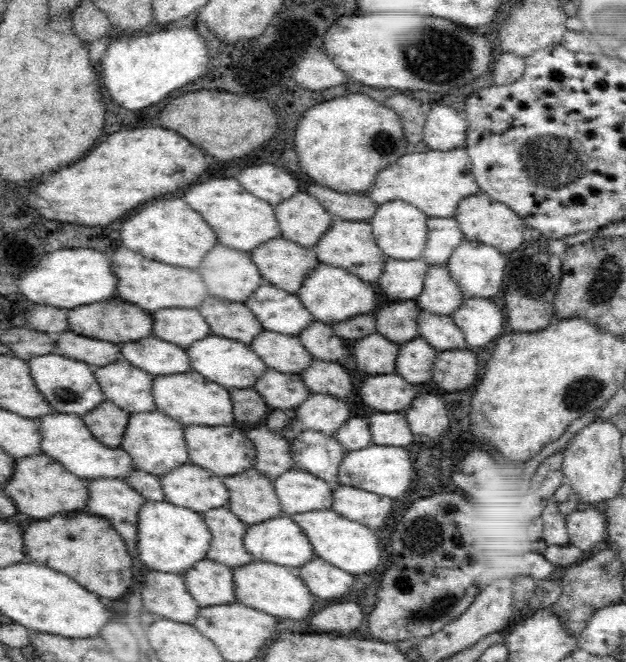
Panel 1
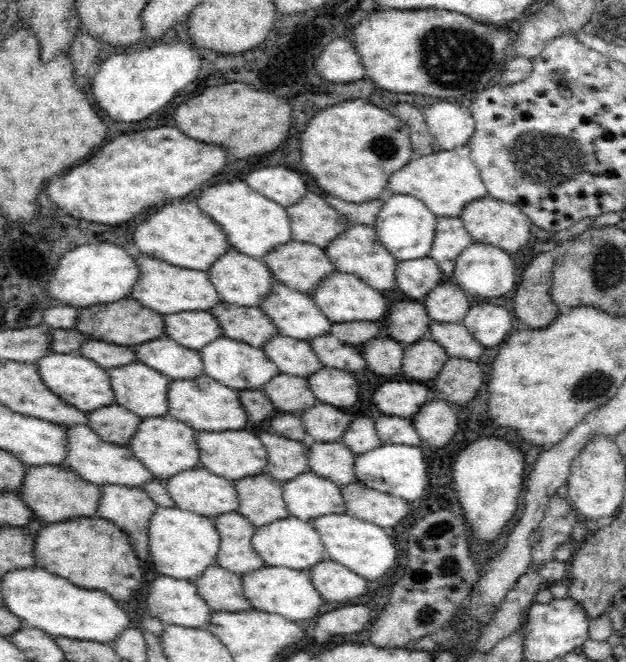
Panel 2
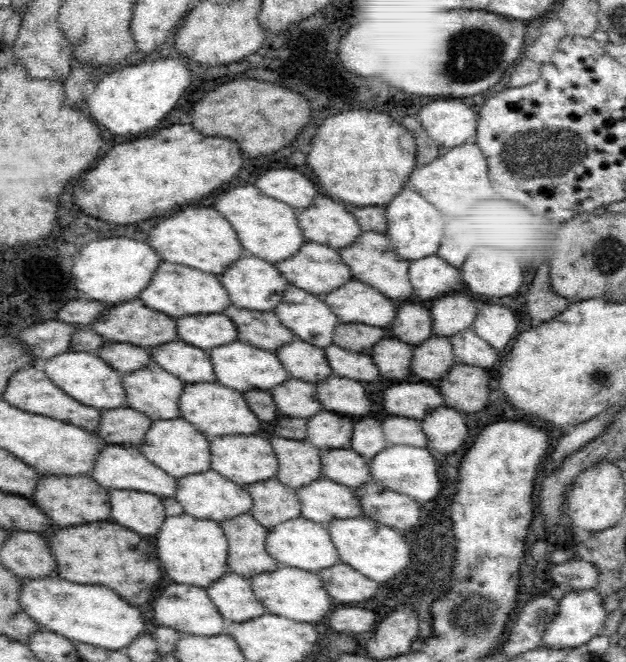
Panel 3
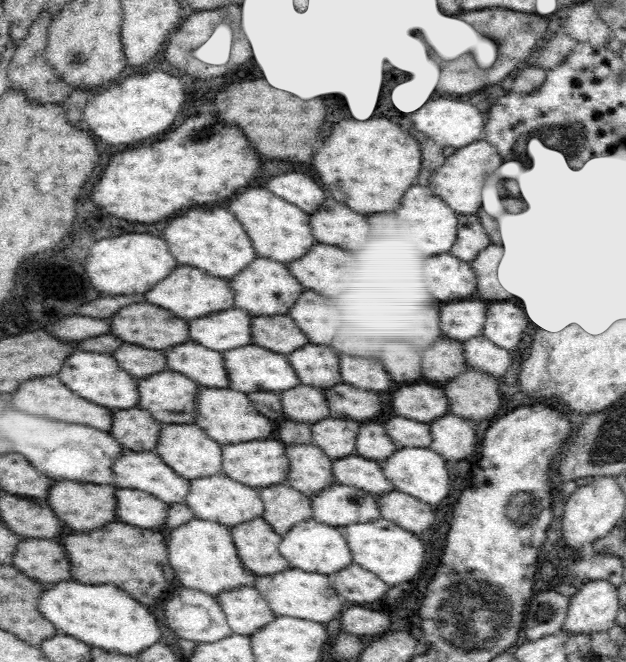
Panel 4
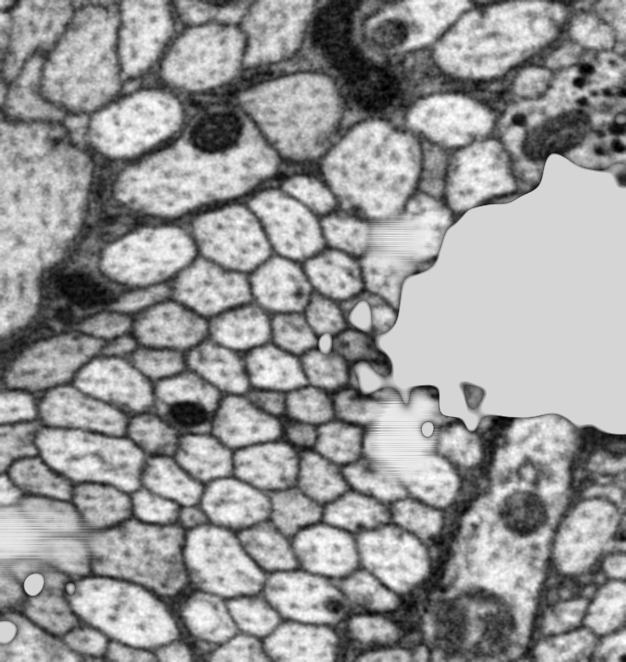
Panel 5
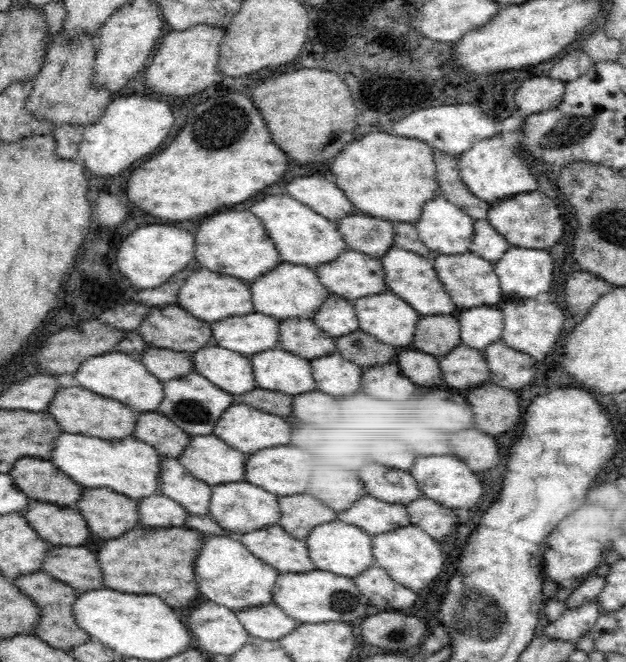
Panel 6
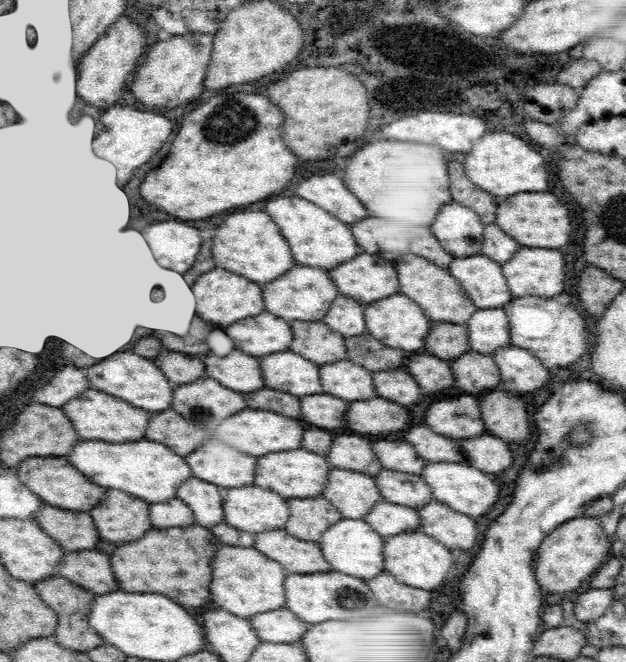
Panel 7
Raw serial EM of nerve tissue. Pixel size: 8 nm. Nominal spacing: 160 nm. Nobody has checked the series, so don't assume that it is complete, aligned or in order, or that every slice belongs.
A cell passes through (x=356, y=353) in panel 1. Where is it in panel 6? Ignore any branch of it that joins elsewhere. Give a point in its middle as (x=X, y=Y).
(x=421, y=369)

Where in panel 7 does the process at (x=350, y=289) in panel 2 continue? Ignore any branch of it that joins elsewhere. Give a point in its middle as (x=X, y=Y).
(x=395, y=321)

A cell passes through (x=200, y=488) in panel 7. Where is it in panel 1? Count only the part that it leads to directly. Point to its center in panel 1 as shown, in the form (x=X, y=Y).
(x=64, y=437)

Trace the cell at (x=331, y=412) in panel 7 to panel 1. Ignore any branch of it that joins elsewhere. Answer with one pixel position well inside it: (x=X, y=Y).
(x=280, y=391)

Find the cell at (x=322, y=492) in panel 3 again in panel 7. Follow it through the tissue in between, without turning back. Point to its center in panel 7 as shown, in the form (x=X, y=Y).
(x=387, y=520)

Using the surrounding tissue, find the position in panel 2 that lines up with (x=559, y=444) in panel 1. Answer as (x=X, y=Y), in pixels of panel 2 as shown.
(x=559, y=444)

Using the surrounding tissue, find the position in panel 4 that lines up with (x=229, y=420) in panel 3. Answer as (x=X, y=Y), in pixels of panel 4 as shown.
(x=229, y=420)

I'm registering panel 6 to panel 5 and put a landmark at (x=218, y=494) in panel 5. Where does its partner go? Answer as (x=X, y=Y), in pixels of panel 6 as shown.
(x=217, y=495)

